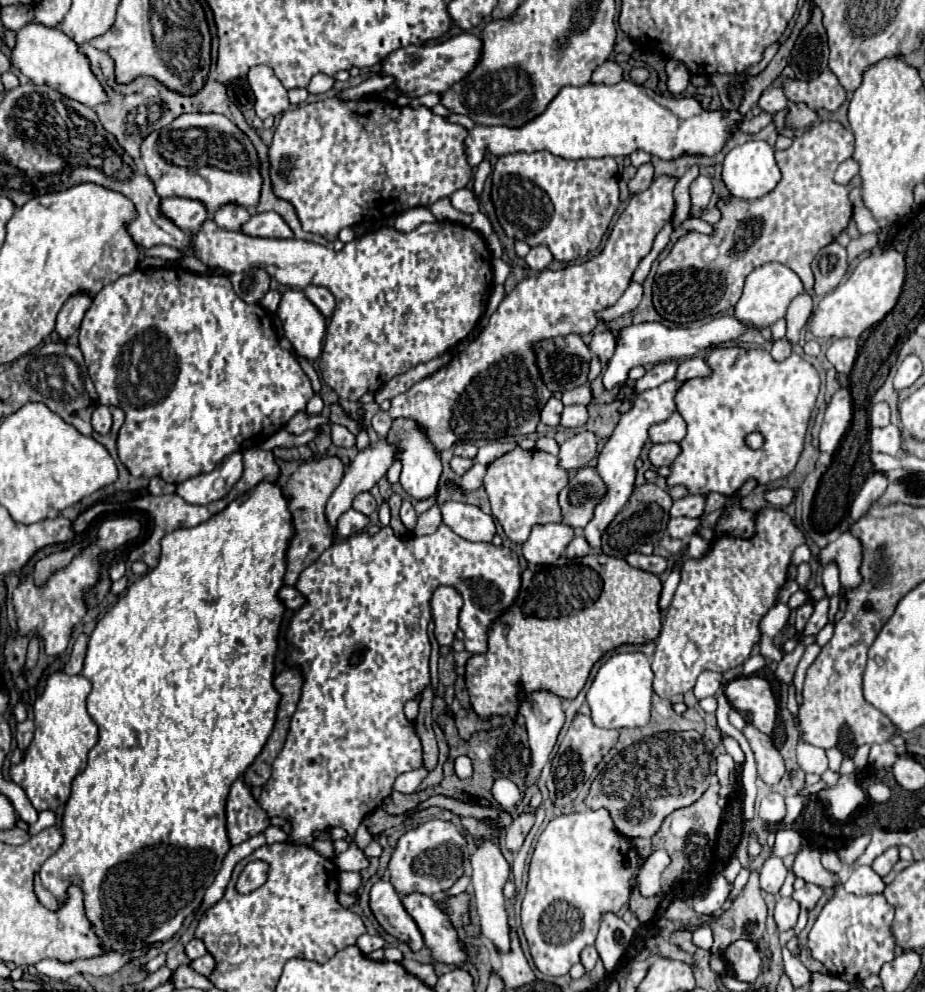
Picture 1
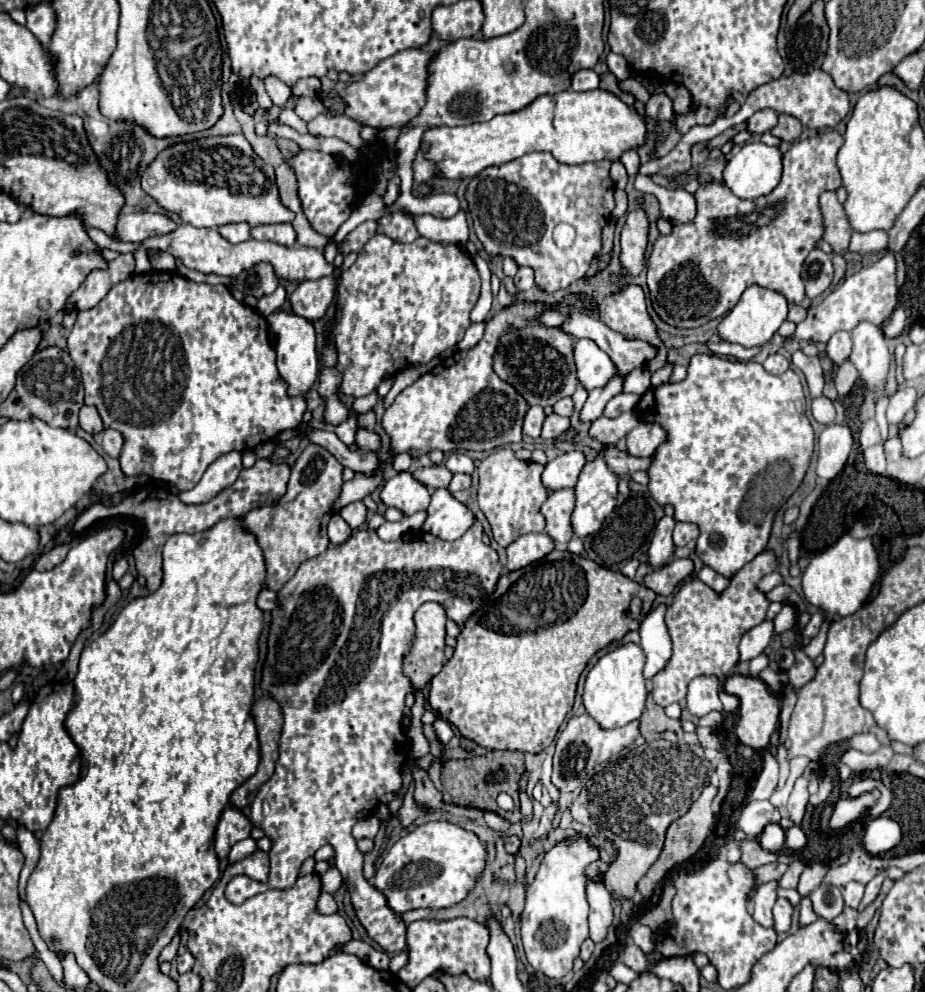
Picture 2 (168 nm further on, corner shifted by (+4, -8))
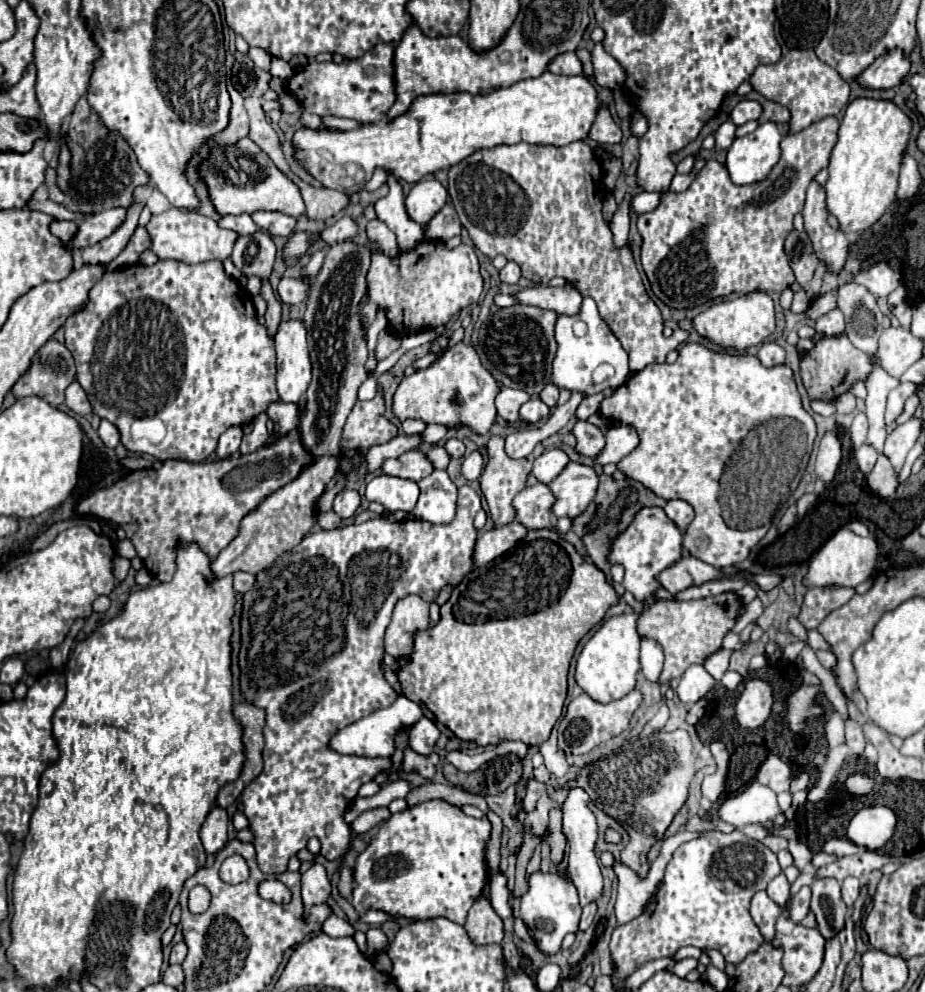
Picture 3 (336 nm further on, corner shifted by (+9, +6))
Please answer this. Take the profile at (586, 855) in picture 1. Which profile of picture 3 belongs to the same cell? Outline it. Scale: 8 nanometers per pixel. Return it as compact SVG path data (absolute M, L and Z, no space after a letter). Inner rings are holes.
M568 870L558 872L532 872L528 876L528 892L522 896L520 902L520 918L528 926L528 934L532 936L536 948L552 956L560 952L562 940L568 932L576 932L576 924L580 920L580 904L578 904L578 890L570 878Z

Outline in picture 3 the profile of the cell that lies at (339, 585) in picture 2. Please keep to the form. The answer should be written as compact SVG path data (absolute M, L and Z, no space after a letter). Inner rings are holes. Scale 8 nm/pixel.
M470 486L458 488L458 494L460 510L456 518L444 526L422 520L388 522L376 518L308 534L294 550L282 554L270 570L258 574L264 576L264 586L256 584L254 590L244 594L240 688L248 702L266 710L266 746L264 770L244 788L242 804L244 816L254 832L258 866L264 874L286 872L288 858L306 848L306 836L316 836L322 842L322 856L326 860L340 860L352 850L352 832L344 822L344 812L356 798L360 786L374 780L378 772L388 770L392 762L390 758L370 760L364 756L342 756L330 748L330 740L340 728L388 708L398 698L382 670L384 634L396 602L408 594L418 594L426 602L434 602L444 586L458 586L472 572L478 538L474 516L480 510L480 496Z

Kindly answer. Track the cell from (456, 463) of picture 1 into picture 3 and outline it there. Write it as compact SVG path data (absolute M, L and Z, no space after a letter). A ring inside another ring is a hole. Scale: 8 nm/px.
M408 450L408 452L400 454L398 458L386 460L382 464L382 470L390 476L400 476L400 478L420 482L422 478L426 478L434 472L434 464L430 462L430 458L424 452Z

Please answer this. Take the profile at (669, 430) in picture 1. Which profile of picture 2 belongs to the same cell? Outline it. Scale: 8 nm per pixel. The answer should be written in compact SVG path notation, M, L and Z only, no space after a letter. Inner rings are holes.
M639 424L627 434L627 454L635 458L647 458L651 456L657 446L665 440L665 430L657 424Z

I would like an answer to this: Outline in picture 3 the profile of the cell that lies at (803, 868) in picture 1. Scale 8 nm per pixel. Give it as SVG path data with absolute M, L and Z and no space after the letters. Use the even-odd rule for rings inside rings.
M834 878L816 880L812 886L810 910L816 914L818 930L824 938L832 938L842 930L842 922L848 914L848 906L840 898L840 884Z

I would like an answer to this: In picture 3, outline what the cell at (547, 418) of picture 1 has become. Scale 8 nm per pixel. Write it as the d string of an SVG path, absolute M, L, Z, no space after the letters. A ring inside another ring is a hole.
M502 388L502 394L498 394L496 398L496 406L498 406L498 416L502 416L504 420L508 420L510 424L520 422L518 410L524 402L530 400L530 394L526 394L524 390L514 390L514 388Z

